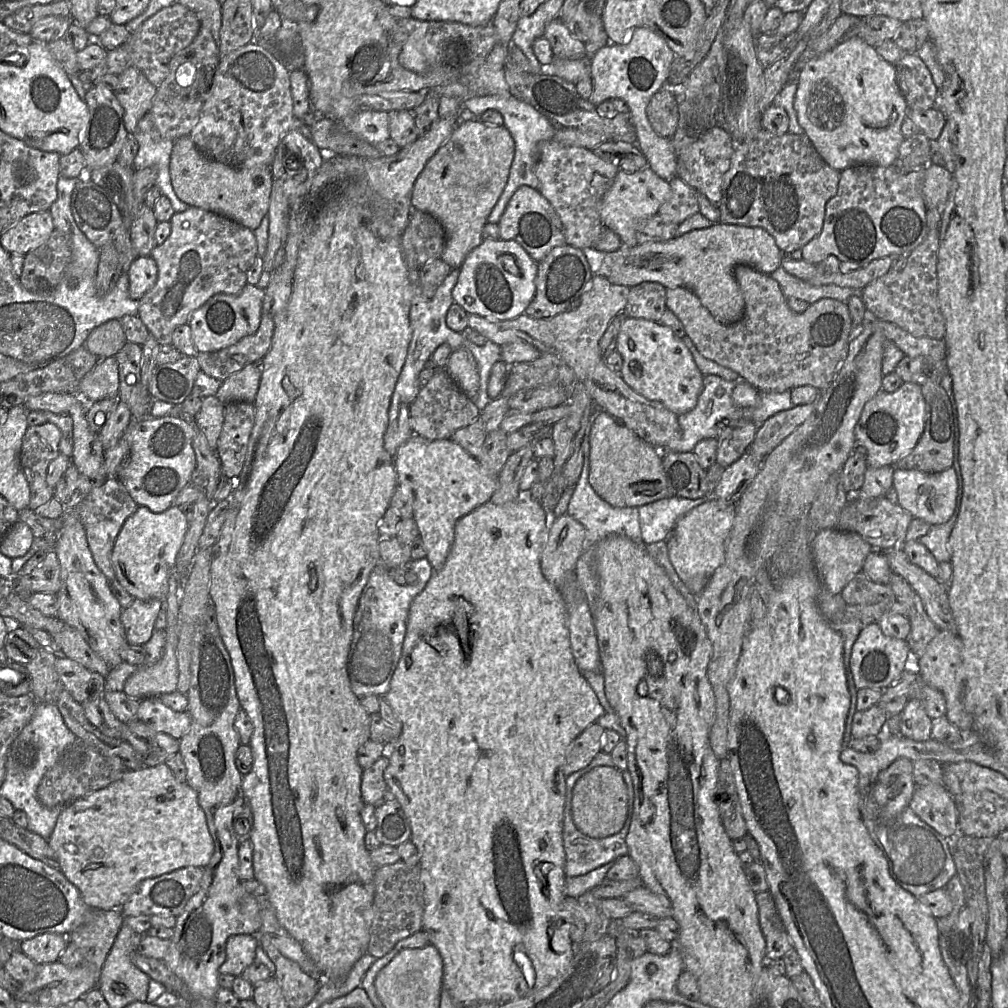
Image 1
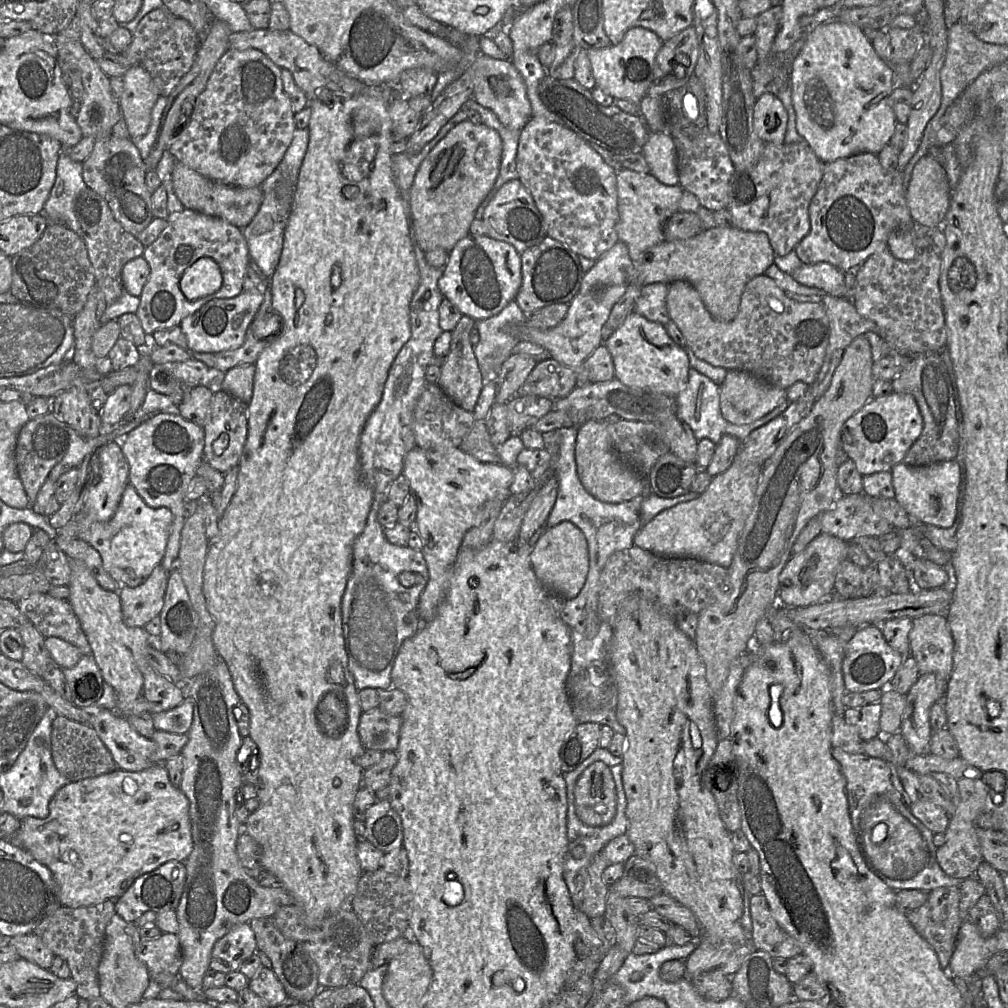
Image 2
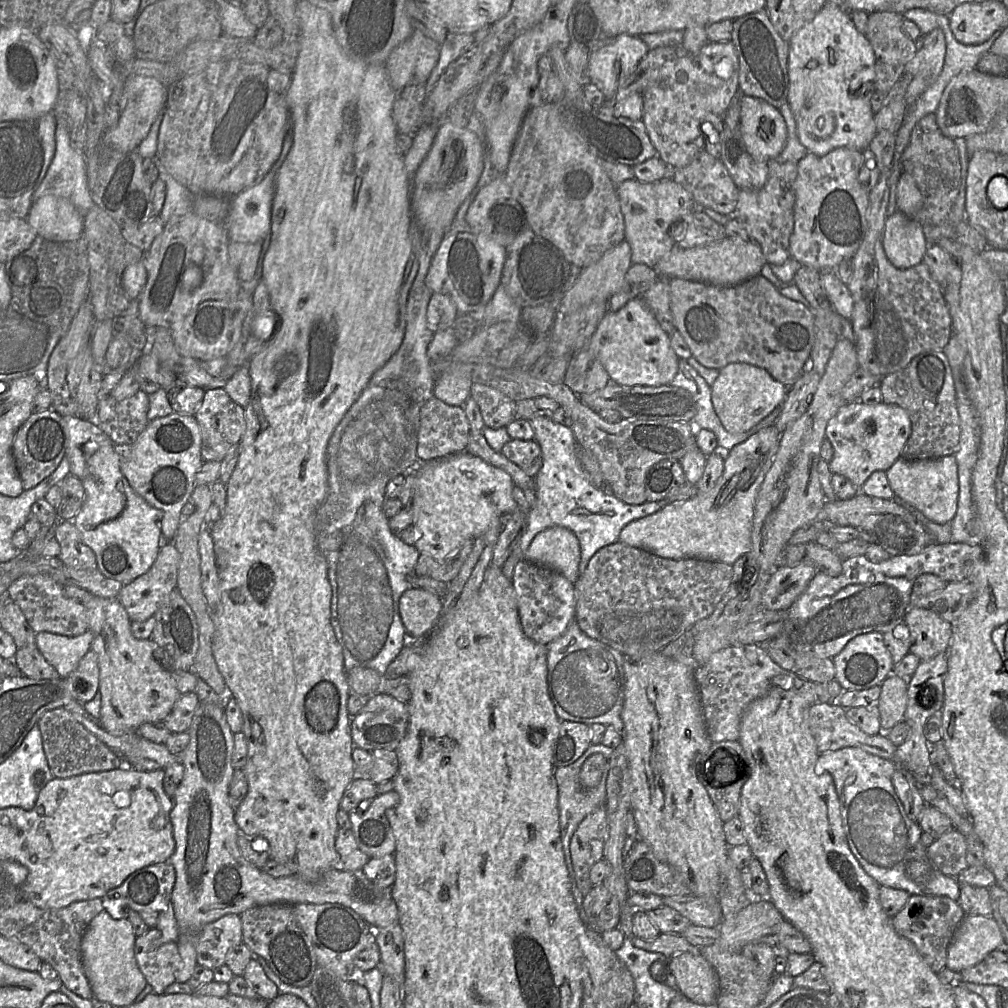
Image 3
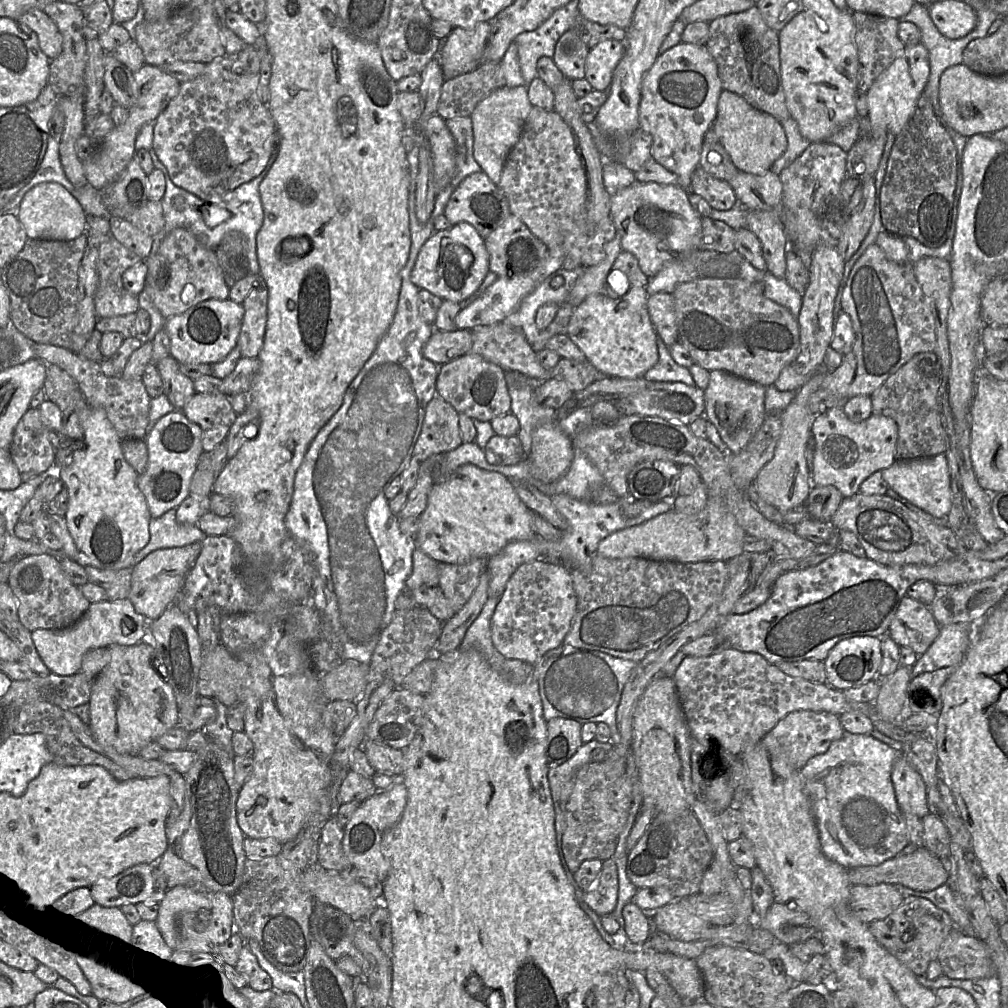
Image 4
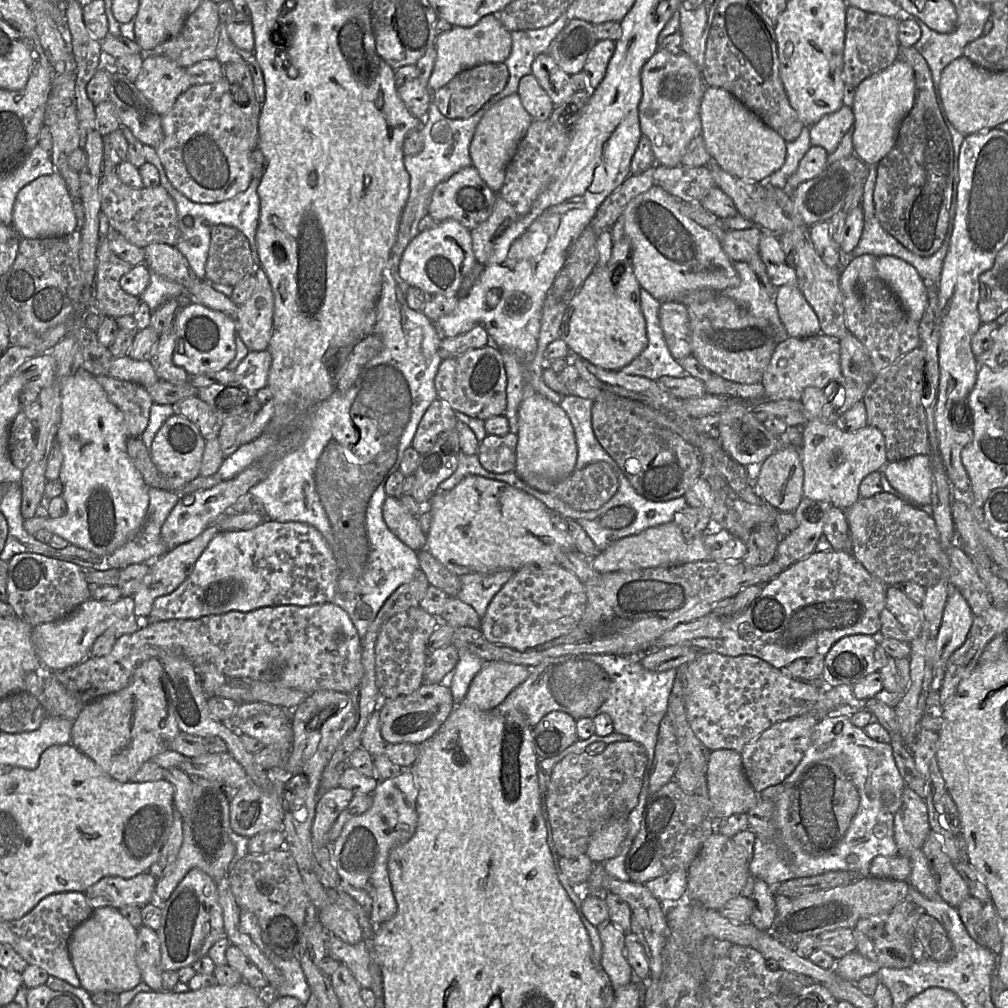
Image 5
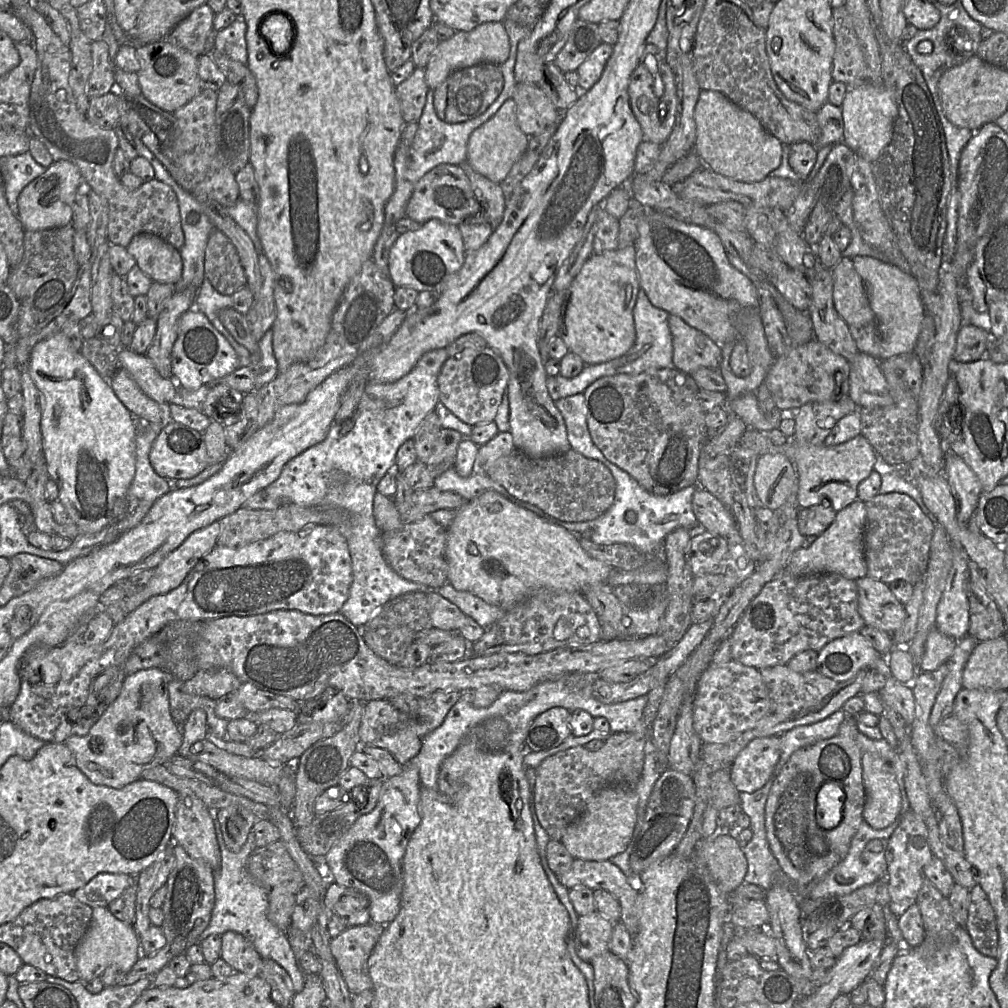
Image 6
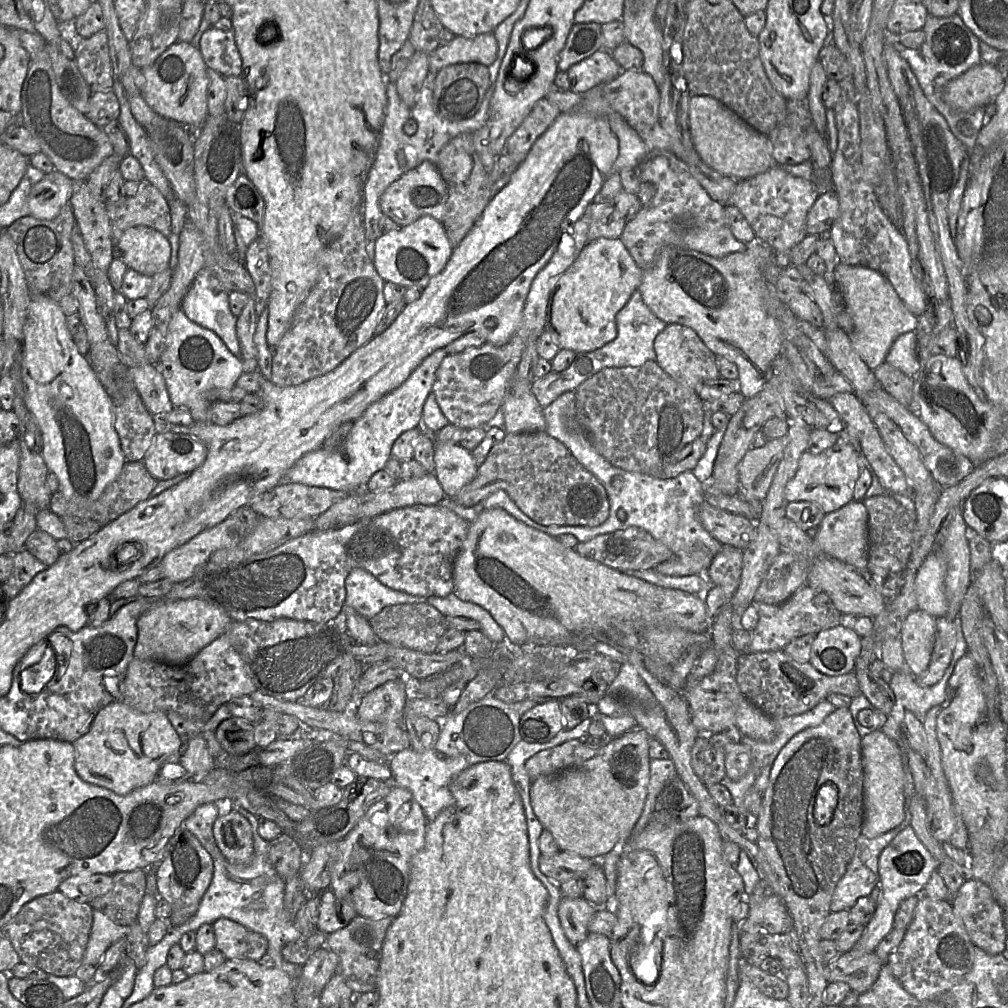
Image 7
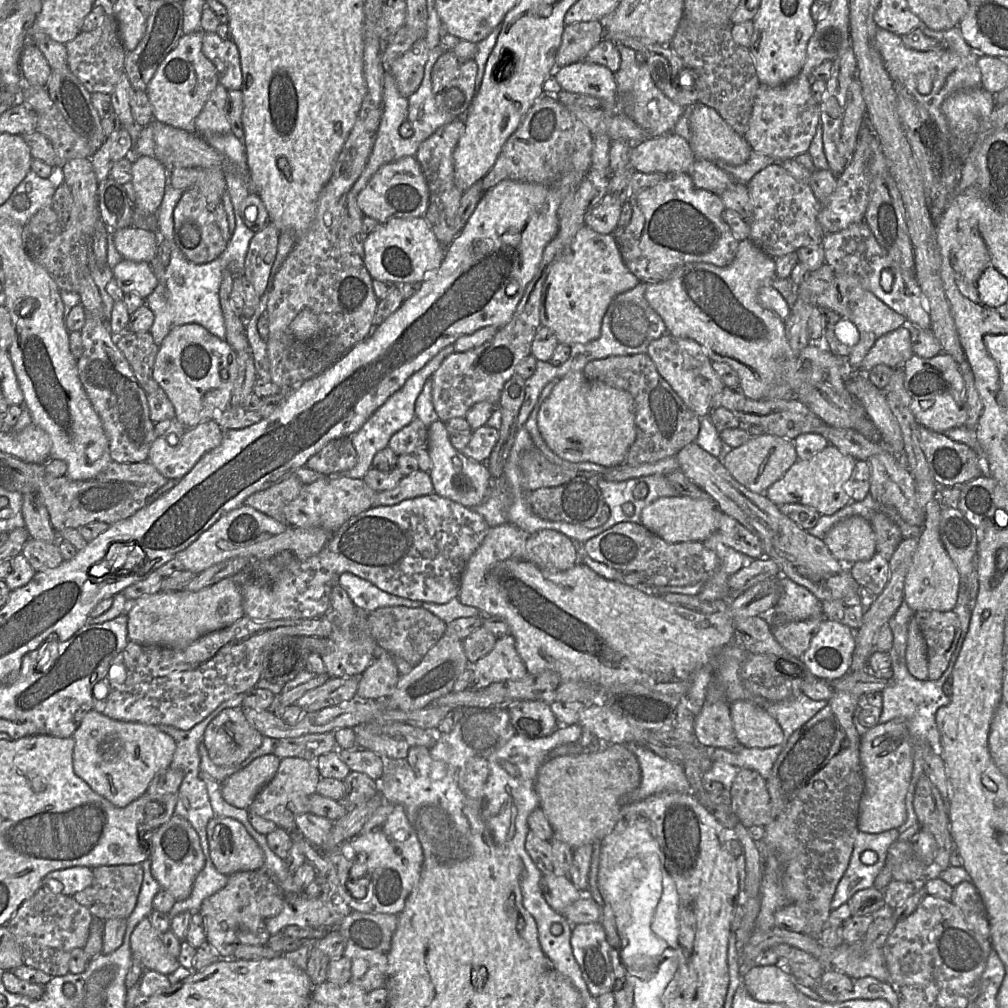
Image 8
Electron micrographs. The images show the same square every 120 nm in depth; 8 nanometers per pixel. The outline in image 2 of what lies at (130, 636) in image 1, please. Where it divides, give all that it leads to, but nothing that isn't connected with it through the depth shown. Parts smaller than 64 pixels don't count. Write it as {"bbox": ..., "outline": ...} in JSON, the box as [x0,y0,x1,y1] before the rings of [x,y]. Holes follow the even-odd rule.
{"bbox":[118,564,169,628],"outline":[[[159,564],[142,584],[136,587],[120,586],[118,593],[122,616],[127,626],[143,628],[160,614],[169,575],[162,564]]]}

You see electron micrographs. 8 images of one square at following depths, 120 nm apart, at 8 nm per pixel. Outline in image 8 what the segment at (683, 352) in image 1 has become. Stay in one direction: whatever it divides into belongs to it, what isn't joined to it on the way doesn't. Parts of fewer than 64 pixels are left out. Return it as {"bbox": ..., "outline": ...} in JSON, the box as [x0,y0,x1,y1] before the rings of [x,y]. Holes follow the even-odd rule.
{"bbox":[541,225,640,346],"outline":[[[586,225],[576,233],[569,252],[556,260],[542,288],[541,326],[549,328],[559,343],[572,346],[599,337],[605,312],[612,299],[640,281],[625,266],[613,234],[600,234]]]}

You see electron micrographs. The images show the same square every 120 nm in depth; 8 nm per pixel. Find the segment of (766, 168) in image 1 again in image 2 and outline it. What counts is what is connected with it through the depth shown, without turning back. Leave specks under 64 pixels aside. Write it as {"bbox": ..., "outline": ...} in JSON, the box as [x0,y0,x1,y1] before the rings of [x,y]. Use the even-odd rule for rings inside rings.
{"bbox":[727,140,824,256],"outline":[[[803,140],[798,143],[765,144],[763,155],[751,168],[735,170],[730,180],[727,210],[733,227],[767,234],[776,256],[785,256],[809,233],[809,205],[823,176],[824,163]]]}

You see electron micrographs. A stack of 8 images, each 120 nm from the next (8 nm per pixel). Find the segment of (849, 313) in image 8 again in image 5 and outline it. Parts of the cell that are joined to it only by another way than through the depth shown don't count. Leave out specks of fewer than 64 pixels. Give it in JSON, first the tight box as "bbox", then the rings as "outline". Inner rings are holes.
{"bbox":[875,256,928,323],"outline":[[[881,256],[876,259],[875,269],[907,315],[919,323],[928,305],[928,290],[916,268],[900,258]]]}

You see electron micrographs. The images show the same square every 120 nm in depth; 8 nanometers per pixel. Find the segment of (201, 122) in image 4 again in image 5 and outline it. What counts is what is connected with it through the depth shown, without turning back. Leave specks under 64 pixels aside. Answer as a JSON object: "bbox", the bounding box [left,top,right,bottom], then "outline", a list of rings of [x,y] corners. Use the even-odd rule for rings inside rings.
{"bbox":[155,76,261,203],"outline":[[[225,76],[216,83],[192,85],[182,93],[171,110],[161,117],[163,139],[155,148],[171,184],[196,203],[218,203],[244,192],[253,179],[251,155],[258,149],[261,106],[255,91],[247,98],[244,89],[231,84]]]}

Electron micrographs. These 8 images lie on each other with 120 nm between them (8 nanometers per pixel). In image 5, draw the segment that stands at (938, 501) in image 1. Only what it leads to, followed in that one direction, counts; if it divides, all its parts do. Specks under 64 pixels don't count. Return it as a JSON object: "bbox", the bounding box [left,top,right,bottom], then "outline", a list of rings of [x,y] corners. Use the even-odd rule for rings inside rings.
{"bbox":[885,455,932,505],"outline":[[[916,455],[887,462],[885,475],[893,488],[921,505],[931,505],[932,460],[930,455]]]}

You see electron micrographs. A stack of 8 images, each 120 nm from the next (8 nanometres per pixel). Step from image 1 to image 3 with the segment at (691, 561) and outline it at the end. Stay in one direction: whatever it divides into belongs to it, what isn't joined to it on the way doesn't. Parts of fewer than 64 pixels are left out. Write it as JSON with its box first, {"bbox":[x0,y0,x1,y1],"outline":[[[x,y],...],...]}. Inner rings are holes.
{"bbox":[618,425,781,566],"outline":[[[770,425],[734,446],[729,452],[724,452],[727,455],[723,473],[710,491],[696,494],[683,502],[668,504],[652,515],[630,522],[621,530],[618,542],[646,550],[661,558],[695,558],[723,562],[732,566],[752,549],[751,530],[757,494],[779,449],[780,438],[781,434],[776,427]]]}

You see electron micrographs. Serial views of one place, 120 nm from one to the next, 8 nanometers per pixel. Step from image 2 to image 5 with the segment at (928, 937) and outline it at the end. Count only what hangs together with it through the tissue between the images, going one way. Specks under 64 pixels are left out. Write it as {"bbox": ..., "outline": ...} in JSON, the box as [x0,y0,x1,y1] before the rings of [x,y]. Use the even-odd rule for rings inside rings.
{"bbox":[853,898,926,969],"outline":[[[905,898],[888,912],[861,918],[853,928],[856,950],[877,963],[880,968],[903,969],[910,967],[915,962],[915,927],[923,914],[926,913],[921,906]]]}

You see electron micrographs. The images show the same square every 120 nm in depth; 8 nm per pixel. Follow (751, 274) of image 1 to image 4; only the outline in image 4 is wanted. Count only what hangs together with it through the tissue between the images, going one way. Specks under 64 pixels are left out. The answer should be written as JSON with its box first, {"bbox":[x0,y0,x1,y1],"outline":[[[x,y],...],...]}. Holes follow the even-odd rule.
{"bbox":[672,277,800,387],"outline":[[[699,277],[677,285],[672,294],[678,341],[707,371],[722,370],[767,387],[774,384],[784,367],[796,361],[800,353],[797,319],[764,296],[762,283]]]}

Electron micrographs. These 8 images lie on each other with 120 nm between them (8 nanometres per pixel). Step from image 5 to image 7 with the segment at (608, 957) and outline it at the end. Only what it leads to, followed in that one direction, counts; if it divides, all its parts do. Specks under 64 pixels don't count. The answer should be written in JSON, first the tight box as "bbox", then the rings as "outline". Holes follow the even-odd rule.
{"bbox":[558,897,597,945],"outline":[[[584,897],[561,899],[558,916],[563,931],[572,944],[577,945],[588,936],[588,925],[597,908]]]}

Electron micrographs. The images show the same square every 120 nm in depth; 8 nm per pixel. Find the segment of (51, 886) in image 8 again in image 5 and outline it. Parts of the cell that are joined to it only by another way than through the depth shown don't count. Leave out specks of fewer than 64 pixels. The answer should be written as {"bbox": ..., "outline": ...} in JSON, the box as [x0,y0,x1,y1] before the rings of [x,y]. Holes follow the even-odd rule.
{"bbox":[84,871,157,909],"outline":[[[148,871],[131,878],[107,876],[90,886],[84,894],[93,909],[100,907],[120,909],[129,905],[143,907],[154,902],[156,884],[157,880]]]}

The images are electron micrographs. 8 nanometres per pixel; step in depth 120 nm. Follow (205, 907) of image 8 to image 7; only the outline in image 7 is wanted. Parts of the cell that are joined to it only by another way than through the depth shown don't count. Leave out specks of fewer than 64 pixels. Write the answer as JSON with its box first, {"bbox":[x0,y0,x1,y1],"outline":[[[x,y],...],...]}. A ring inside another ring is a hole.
{"bbox":[212,918,268,962],"outline":[[[220,918],[212,924],[215,934],[215,949],[220,951],[227,961],[266,962],[268,941],[265,937],[247,929],[241,924],[229,919]]]}

